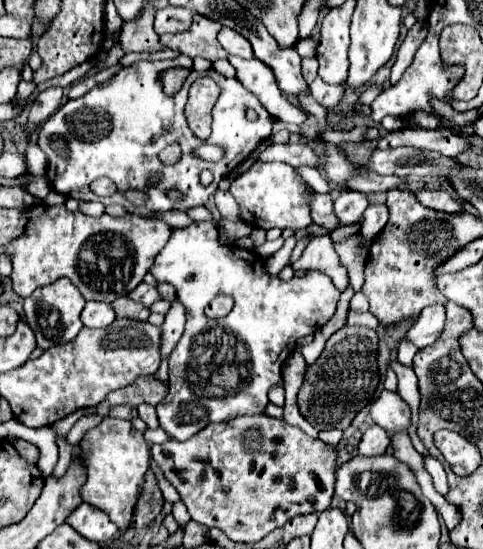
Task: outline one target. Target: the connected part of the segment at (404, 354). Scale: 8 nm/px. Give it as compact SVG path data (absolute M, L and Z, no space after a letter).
M402 340L400 346L398 346L398 356L396 356L396 358L398 358L398 362L410 366L410 364L412 364L412 358L414 358L416 352L418 352L416 344L410 344L410 340Z

